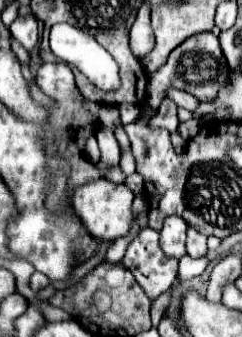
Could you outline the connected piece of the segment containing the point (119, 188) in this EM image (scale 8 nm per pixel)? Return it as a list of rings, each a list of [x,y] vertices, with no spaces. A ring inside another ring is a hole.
[[[98,179],[92,183],[86,183],[82,187],[78,187],[74,191],[74,199],[72,199],[72,207],[76,211],[76,215],[80,217],[82,225],[88,229],[88,233],[102,243],[112,243],[120,237],[128,237],[130,227],[134,223],[134,215],[132,215],[132,201],[134,201],[134,193],[126,187],[126,185],[116,185],[112,181],[106,179]]]

